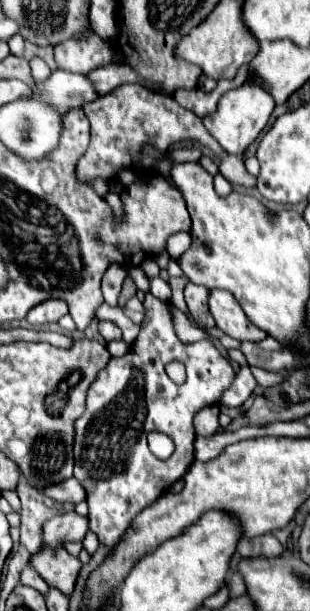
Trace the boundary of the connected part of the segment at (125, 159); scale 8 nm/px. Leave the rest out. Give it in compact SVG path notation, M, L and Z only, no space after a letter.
M128 83L128 85L122 85L102 97L98 97L96 101L84 105L82 109L90 121L90 147L82 155L82 159L78 161L78 167L76 167L76 173L82 179L90 181L90 179L102 177L102 179L112 181L116 177L118 169L128 169L128 167L136 165L138 151L144 143L154 145L158 151L166 151L174 143L196 139L202 145L210 147L216 155L222 155L220 165L224 165L226 171L220 171L220 173L232 185L240 185L246 189L254 189L254 185L256 185L256 177L252 177L244 167L244 157L224 155L220 145L208 133L208 129L204 129L202 119L196 113L180 107L170 97L162 97L162 95L150 91L142 85L136 85L136 83Z

